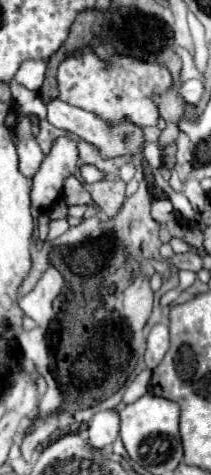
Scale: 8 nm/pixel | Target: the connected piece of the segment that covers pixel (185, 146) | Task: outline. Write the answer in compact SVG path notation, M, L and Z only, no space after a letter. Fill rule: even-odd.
M181 132L177 138L177 152L176 161L191 162L193 160L195 145L191 142L190 138L184 132Z

